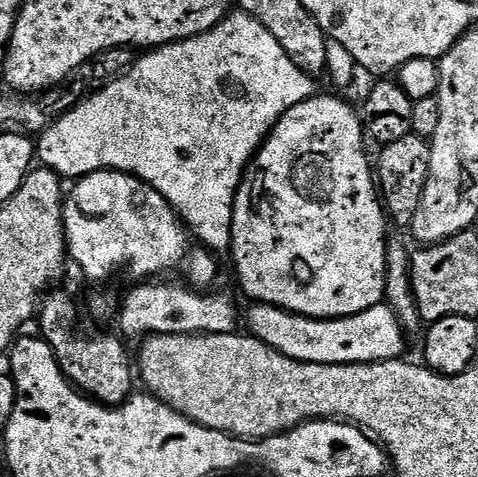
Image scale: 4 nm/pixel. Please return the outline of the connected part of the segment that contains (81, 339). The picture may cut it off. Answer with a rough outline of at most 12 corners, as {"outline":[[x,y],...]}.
{"outline":[[71,294],[39,305],[39,333],[99,405],[135,393],[120,336],[101,337]]}

